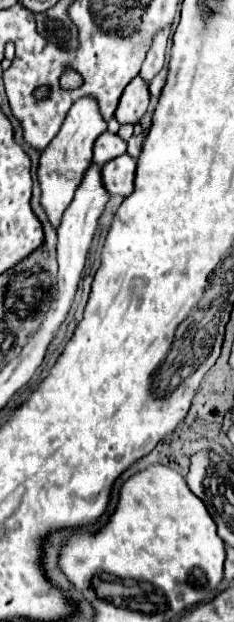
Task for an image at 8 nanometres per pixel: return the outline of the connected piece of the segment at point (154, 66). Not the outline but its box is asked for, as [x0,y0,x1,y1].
[141,29,169,83]

